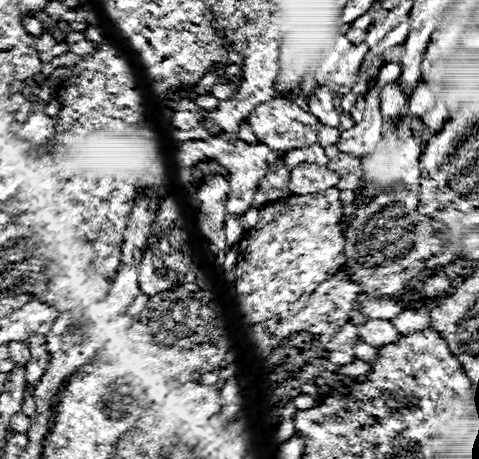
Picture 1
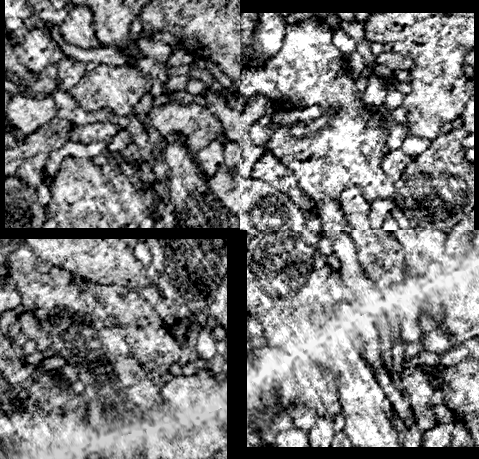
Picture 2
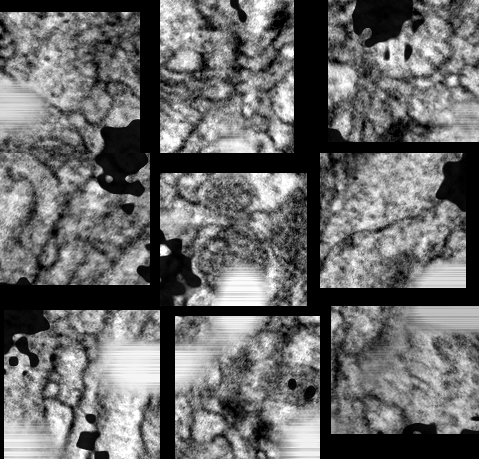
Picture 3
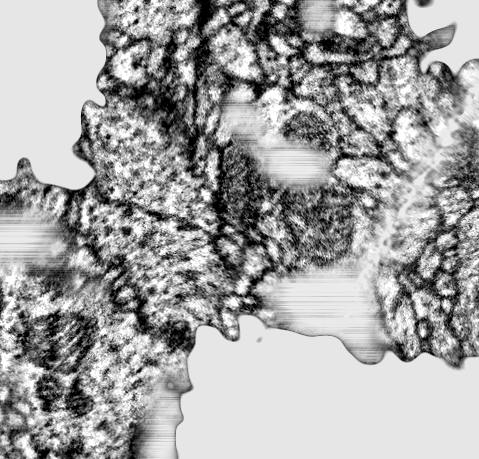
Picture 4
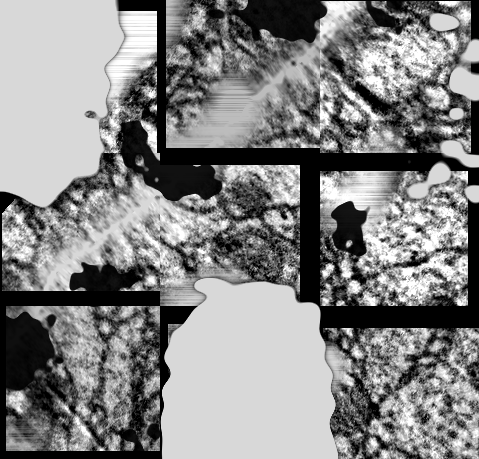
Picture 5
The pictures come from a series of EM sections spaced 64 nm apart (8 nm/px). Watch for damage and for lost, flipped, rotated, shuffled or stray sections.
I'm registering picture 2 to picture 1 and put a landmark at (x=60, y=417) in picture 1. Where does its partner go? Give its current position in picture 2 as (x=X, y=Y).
(x=371, y=358)

